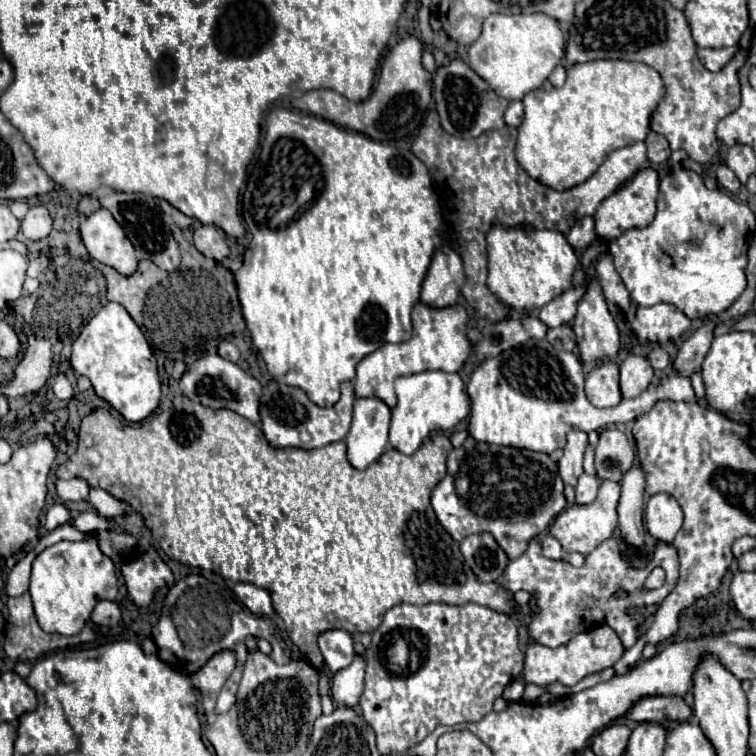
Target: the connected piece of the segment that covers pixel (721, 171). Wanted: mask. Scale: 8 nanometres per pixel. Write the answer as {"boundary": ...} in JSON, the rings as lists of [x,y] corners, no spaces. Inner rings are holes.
{"boundary":[[[721,164],[721,166],[717,168],[717,180],[719,180],[719,184],[721,184],[727,192],[737,194],[737,192],[739,192],[739,188],[741,188],[741,184],[739,184],[737,176],[733,174],[733,170],[731,170],[727,164]]]}

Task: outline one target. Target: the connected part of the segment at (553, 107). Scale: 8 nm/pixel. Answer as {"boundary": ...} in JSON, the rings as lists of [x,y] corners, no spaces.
{"boundary":[[[593,60],[575,64],[567,70],[565,86],[551,90],[537,88],[523,98],[525,118],[521,124],[521,138],[517,138],[517,162],[531,178],[553,190],[573,188],[585,182],[601,166],[609,152],[647,138],[651,130],[651,114],[663,96],[663,78],[647,64],[625,60]]]}

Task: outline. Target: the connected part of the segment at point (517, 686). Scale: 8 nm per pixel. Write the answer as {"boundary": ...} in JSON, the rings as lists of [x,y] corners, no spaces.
{"boundary":[[[513,680],[513,682],[511,682],[507,688],[505,688],[505,692],[503,692],[503,698],[505,698],[507,702],[515,702],[515,700],[521,700],[523,688],[525,688],[525,684],[523,684],[521,680]]]}

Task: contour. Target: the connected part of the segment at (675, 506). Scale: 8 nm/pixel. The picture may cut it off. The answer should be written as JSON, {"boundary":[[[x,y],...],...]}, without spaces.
{"boundary":[[[653,494],[645,506],[647,532],[661,542],[671,542],[681,530],[683,510],[671,494]]]}

